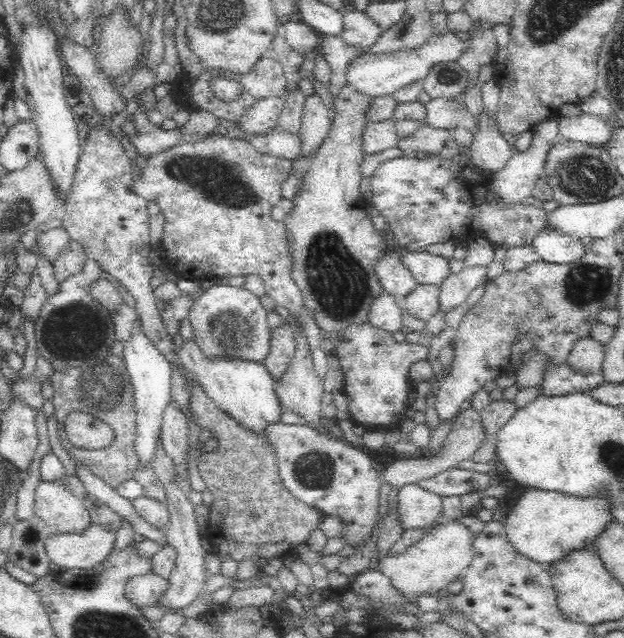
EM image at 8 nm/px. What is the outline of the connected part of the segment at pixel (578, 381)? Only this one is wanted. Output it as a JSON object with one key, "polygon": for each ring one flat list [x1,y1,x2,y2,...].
{"polygon":[[559,364,548,370,544,381,544,395,565,395,575,391,589,391,601,386,605,379,601,371,595,371,589,376,574,371,569,364]]}

